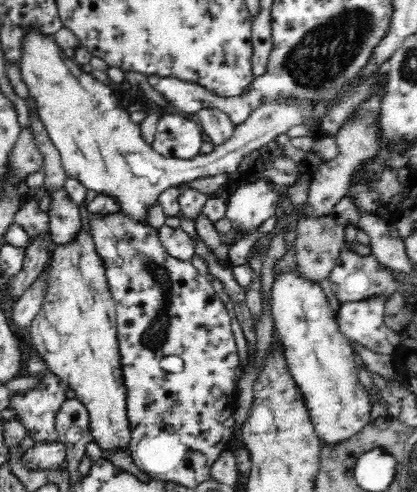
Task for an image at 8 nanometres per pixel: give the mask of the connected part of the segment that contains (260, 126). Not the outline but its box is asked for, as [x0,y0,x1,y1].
[17,24,324,223]

